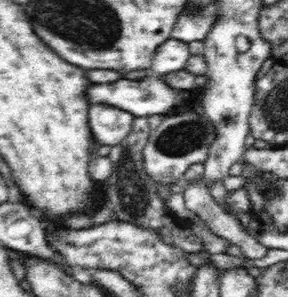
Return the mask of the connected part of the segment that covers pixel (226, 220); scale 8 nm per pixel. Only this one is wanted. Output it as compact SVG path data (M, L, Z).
M202 178L190 185L179 184L185 187L185 206L203 219L212 233L237 245L245 257L262 259L266 255L268 248L250 235L238 218L214 200Z

